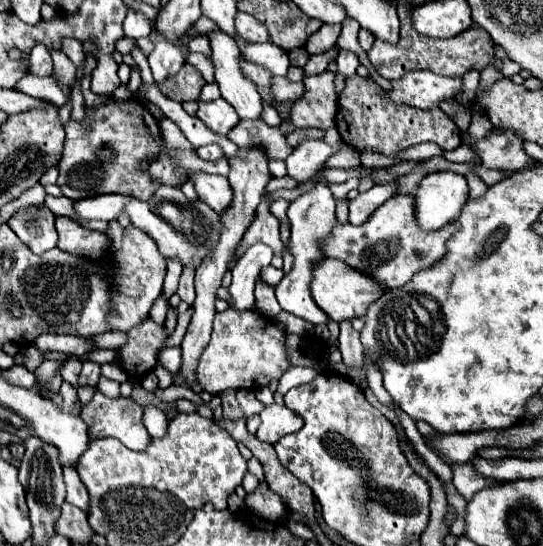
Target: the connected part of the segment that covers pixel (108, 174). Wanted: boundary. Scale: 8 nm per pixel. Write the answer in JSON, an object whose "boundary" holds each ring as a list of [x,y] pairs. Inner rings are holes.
{"boundary":[[[103,97],[105,103],[87,107],[83,103],[85,115],[91,117],[89,123],[69,119],[65,125],[65,151],[63,159],[59,161],[59,179],[57,185],[61,187],[63,195],[69,199],[81,199],[91,195],[105,195],[105,193],[119,193],[119,195],[133,195],[137,199],[147,201],[161,185],[153,181],[149,169],[141,169],[141,163],[151,165],[155,159],[167,157],[165,143],[161,139],[159,121],[149,113],[145,105],[135,99],[117,101],[113,97]],[[109,141],[109,147],[115,151],[115,161],[105,165],[99,163],[99,149],[103,143]]]}

